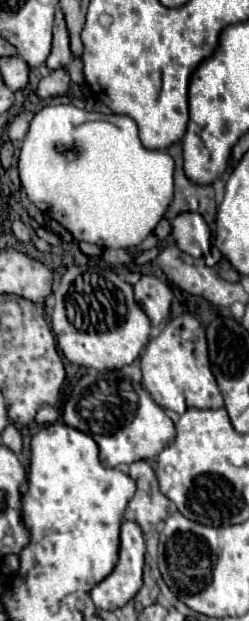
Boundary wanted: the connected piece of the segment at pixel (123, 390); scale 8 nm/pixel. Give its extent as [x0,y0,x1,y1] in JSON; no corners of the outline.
[62,370,176,468]

